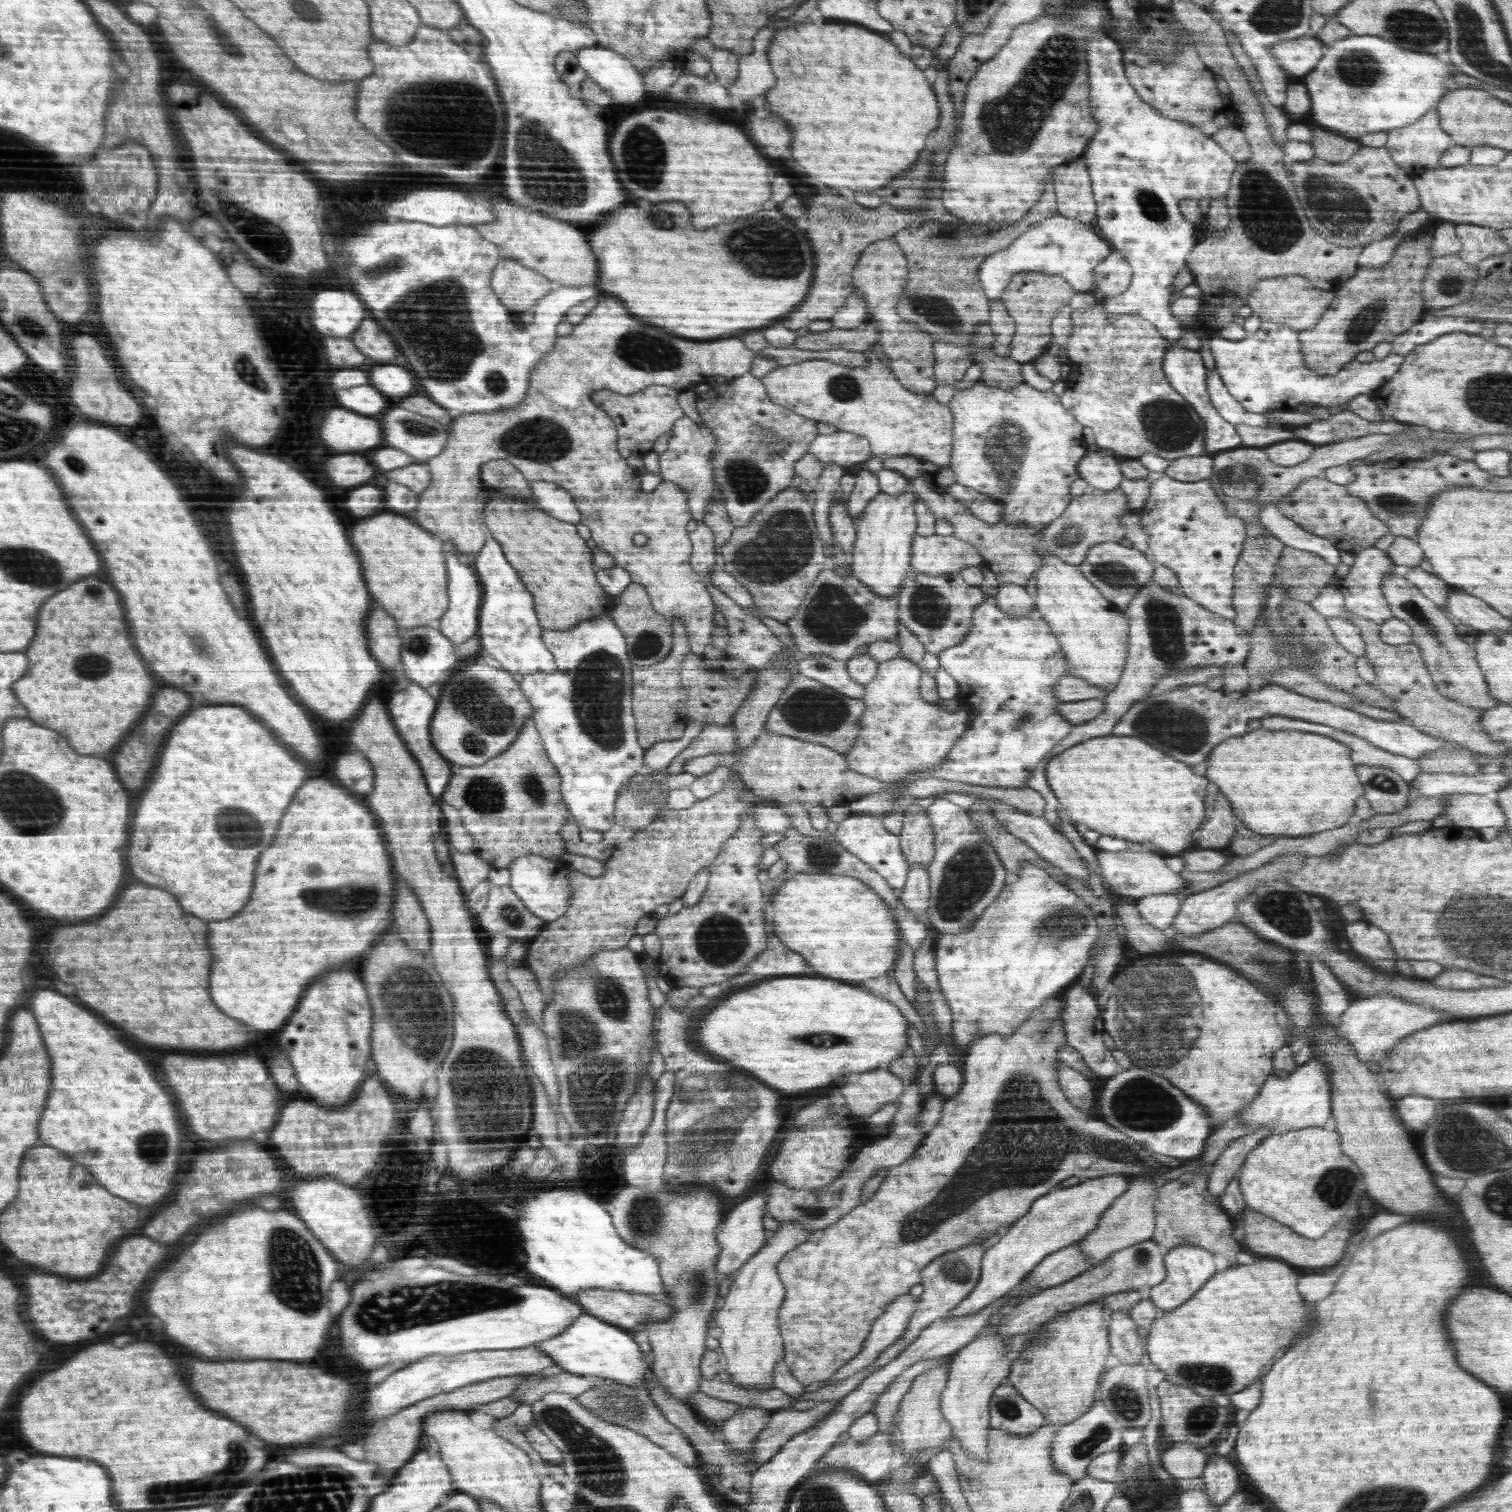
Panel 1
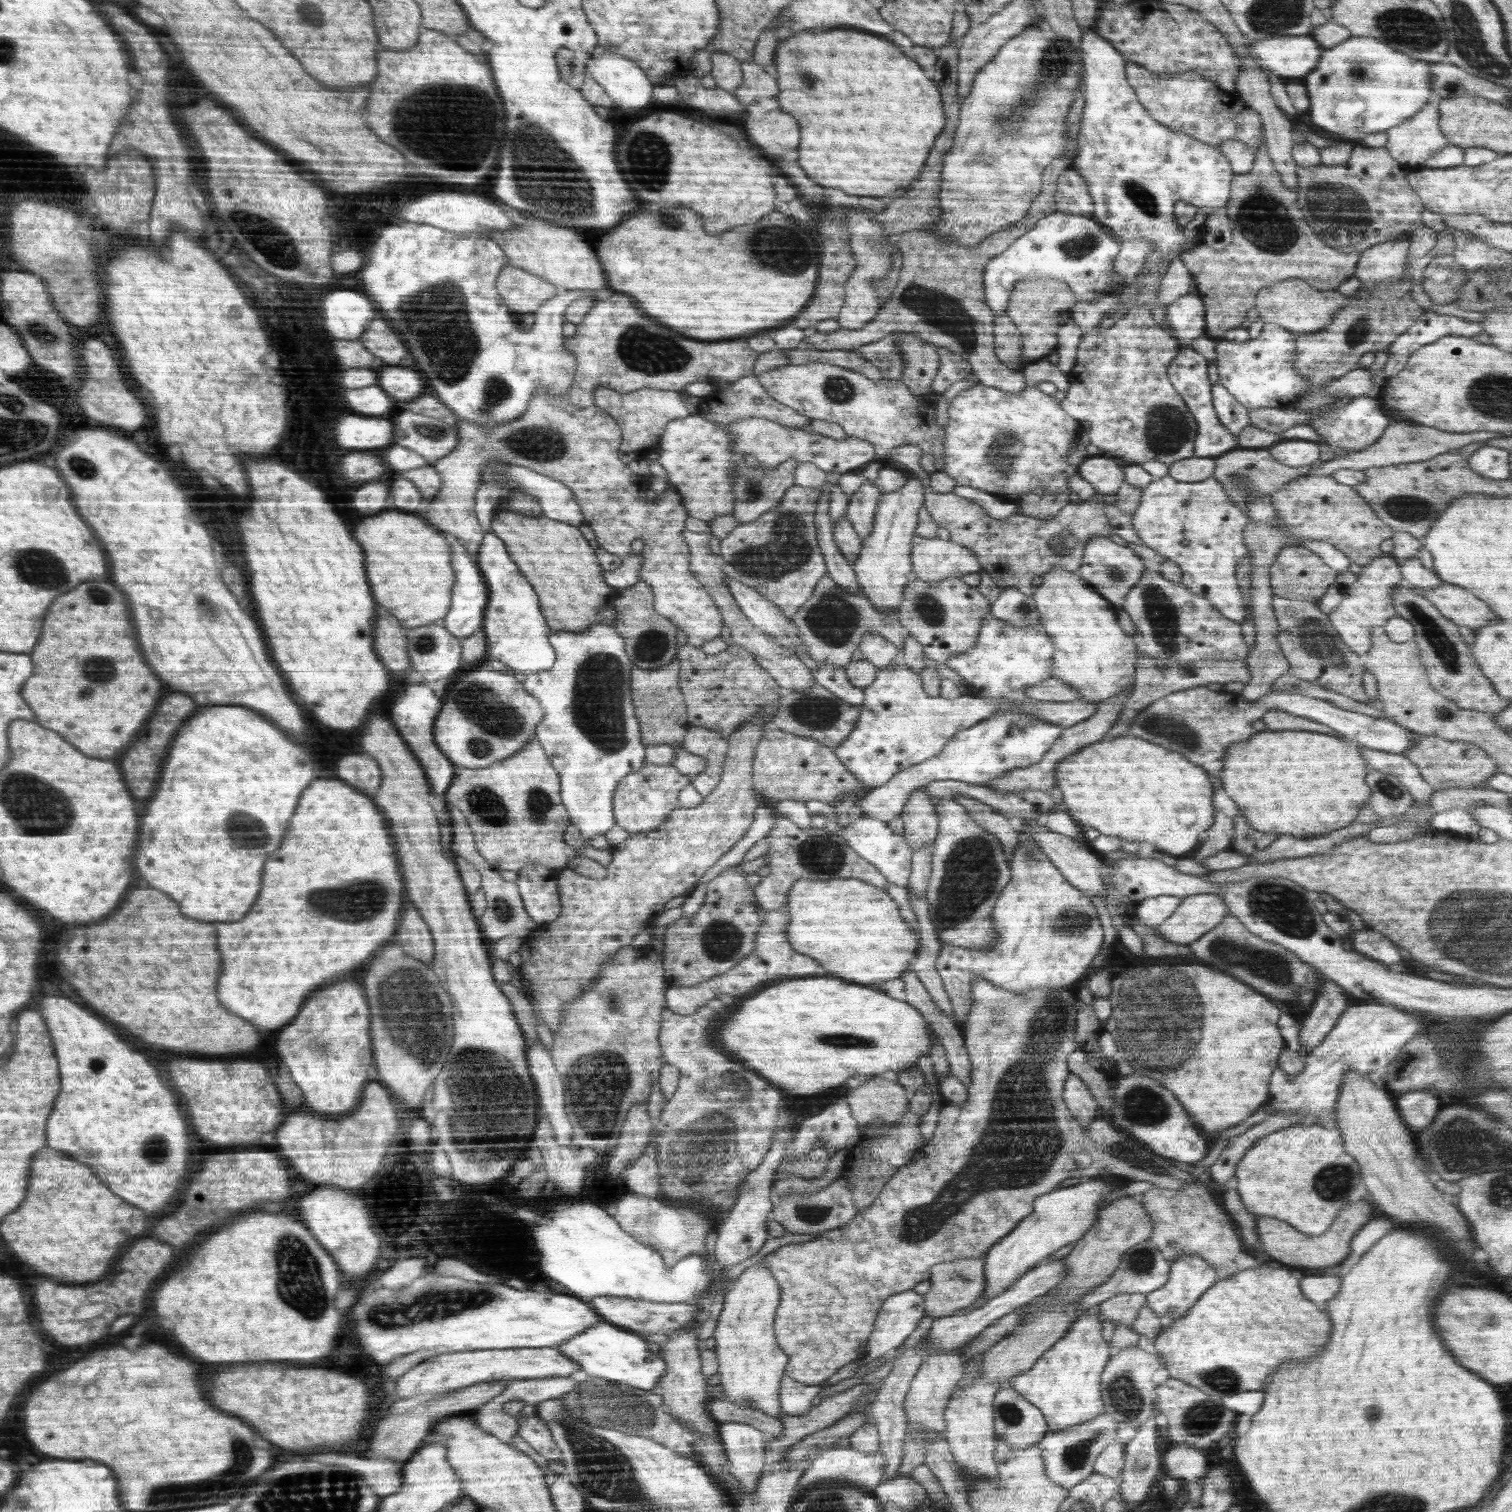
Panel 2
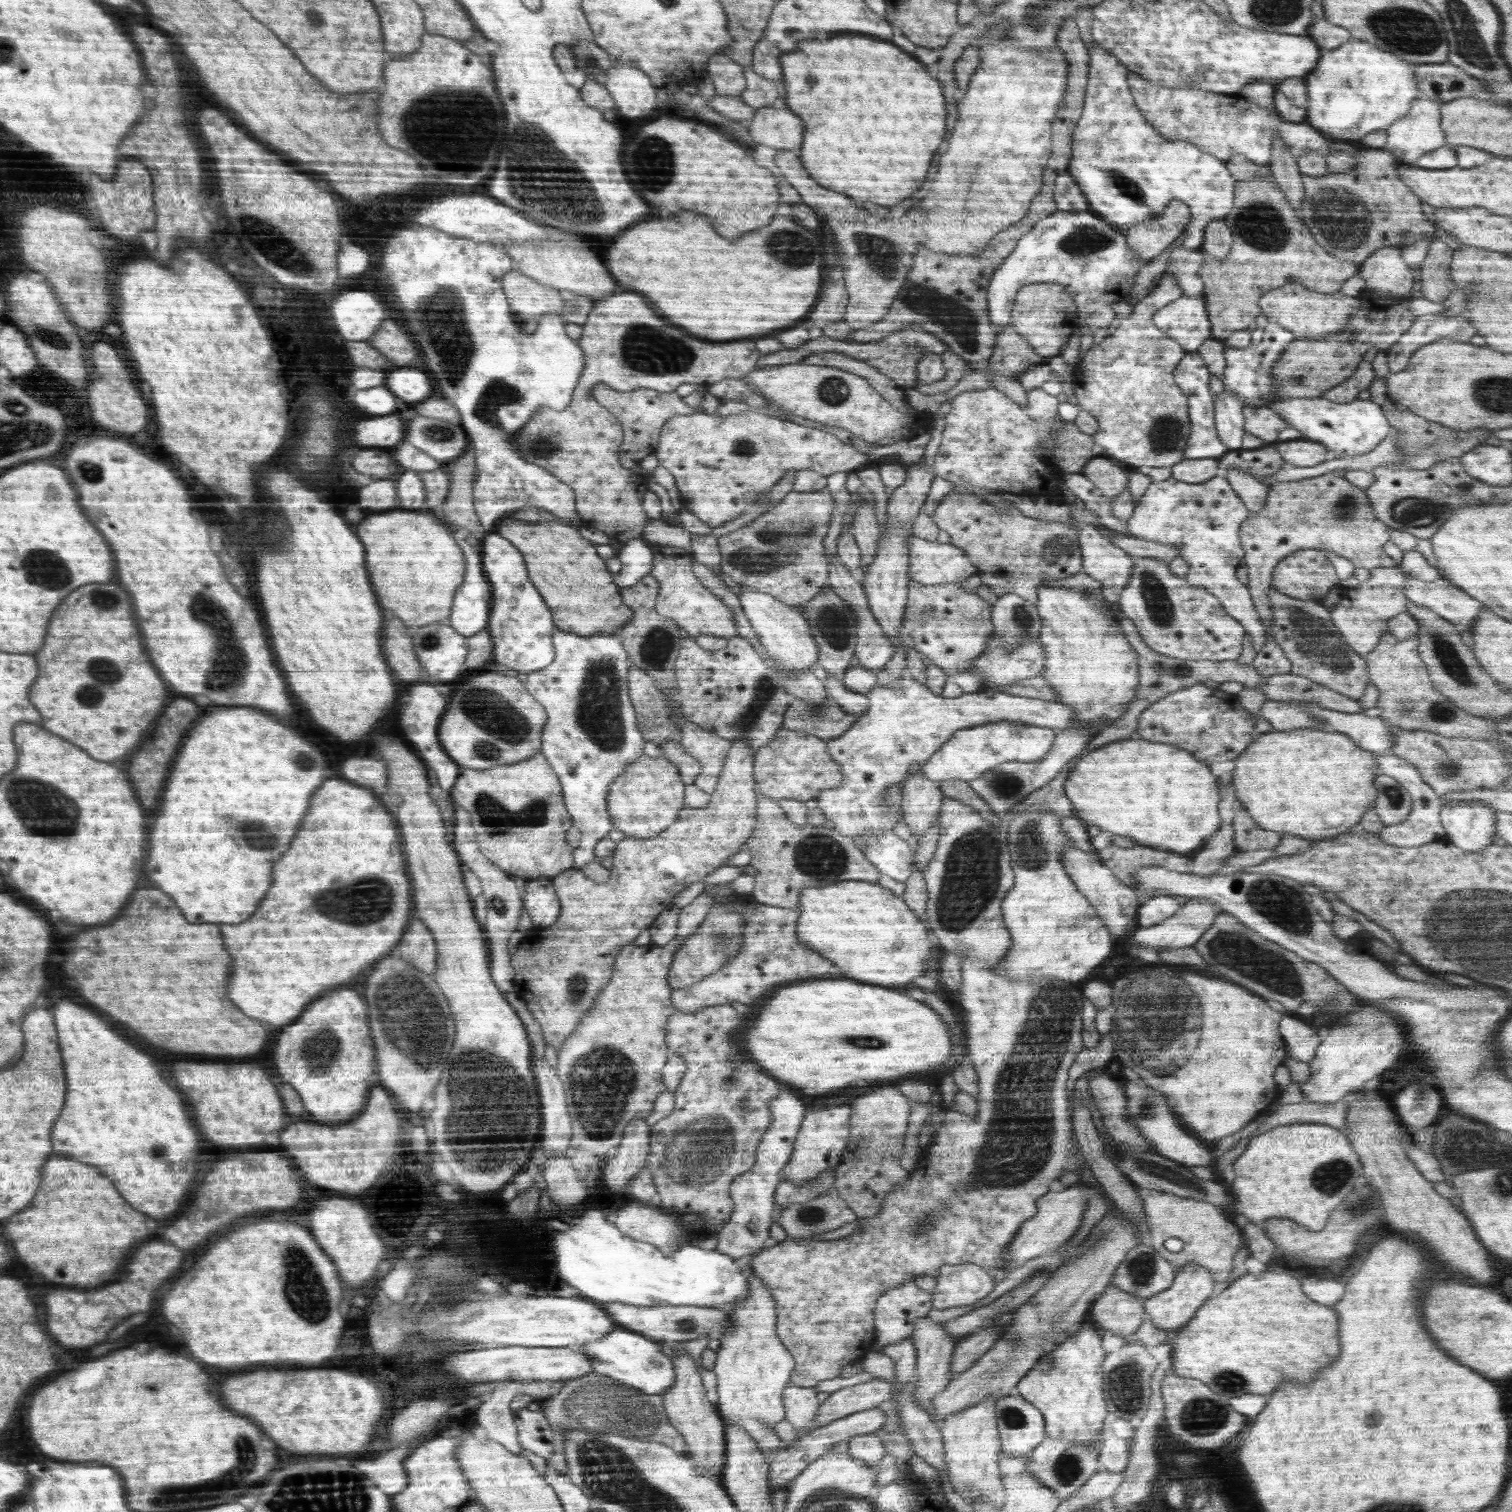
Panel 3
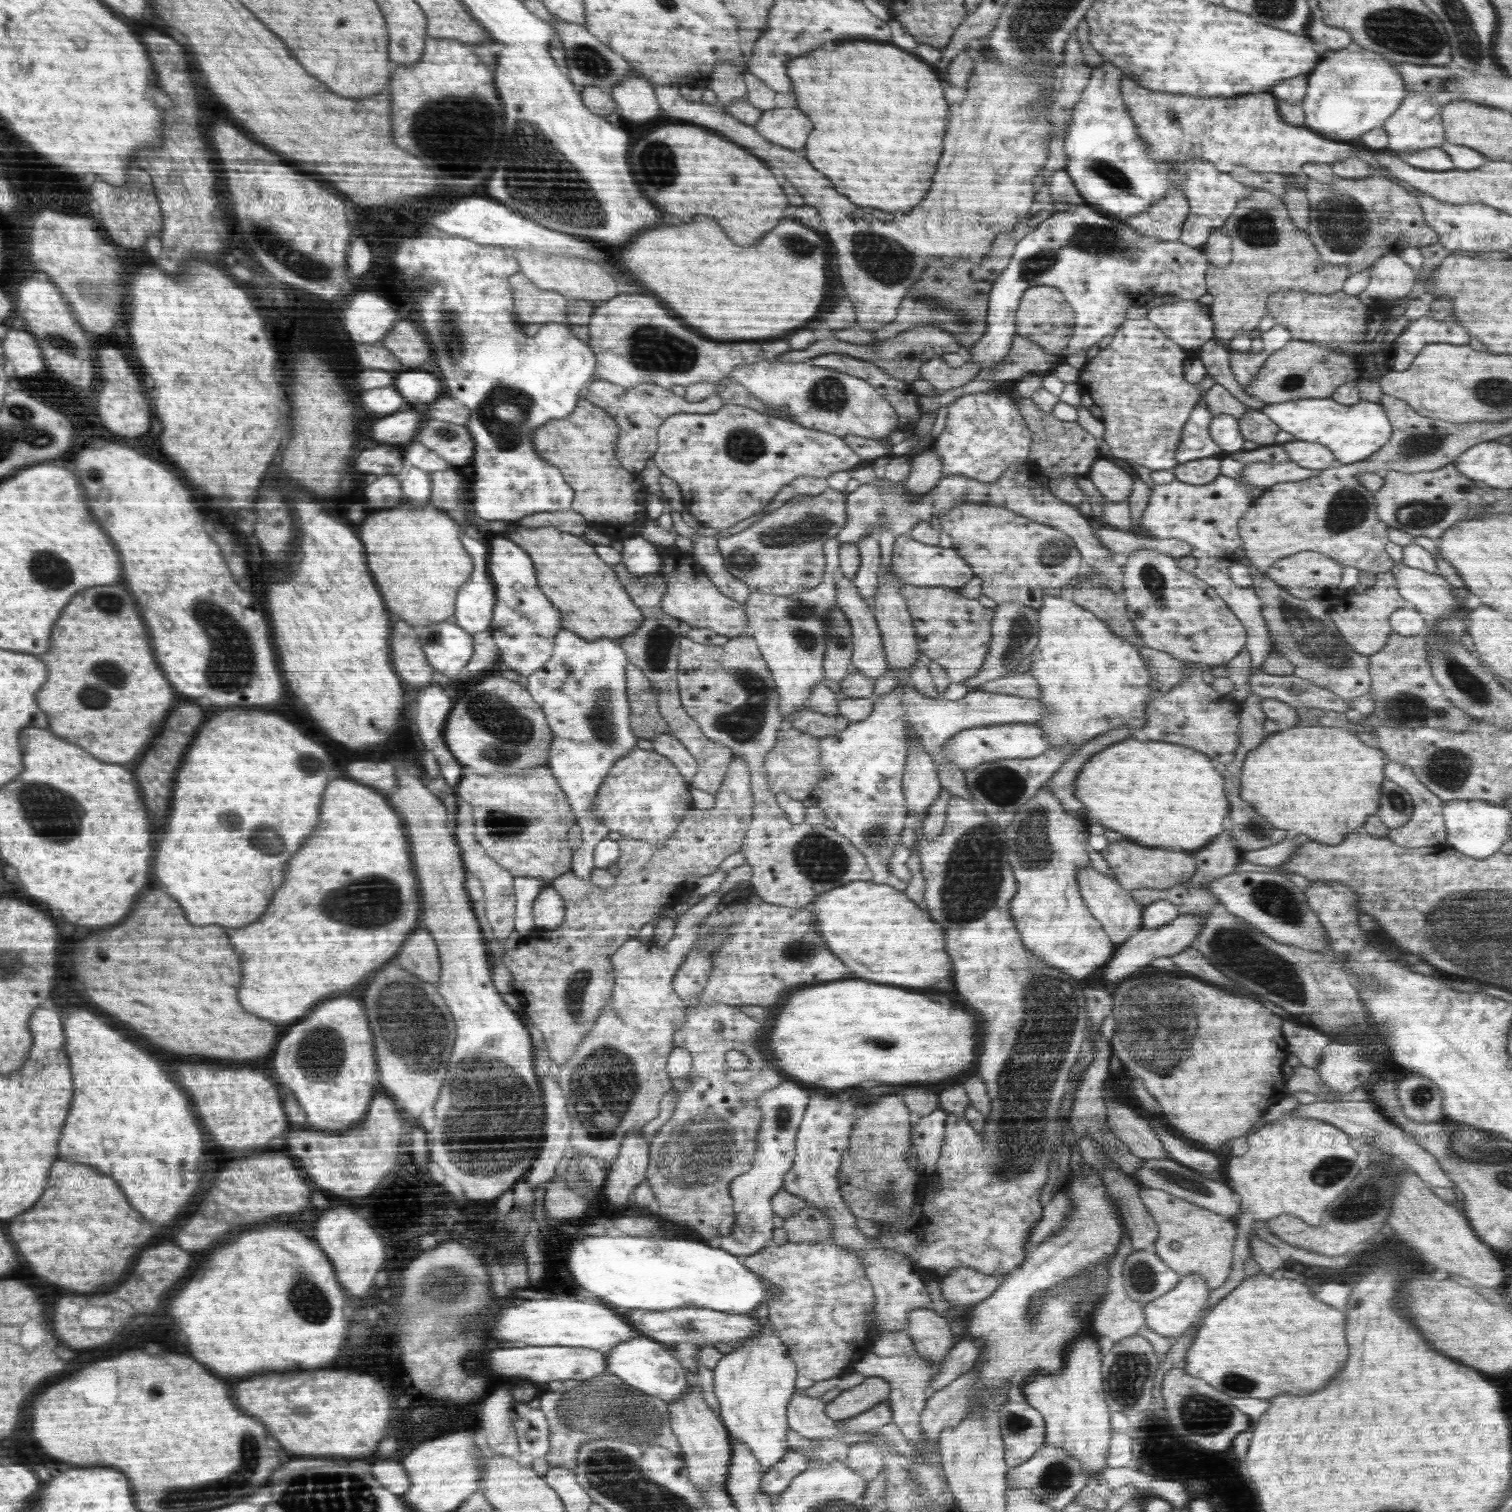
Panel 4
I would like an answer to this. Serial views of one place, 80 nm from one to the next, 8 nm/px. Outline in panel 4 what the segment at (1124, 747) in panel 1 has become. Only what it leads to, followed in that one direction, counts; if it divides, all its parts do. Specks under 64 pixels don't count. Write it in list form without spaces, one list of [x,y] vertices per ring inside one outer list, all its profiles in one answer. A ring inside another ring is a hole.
[[[1127,739],[1094,754],[1081,766],[1074,796],[1084,805],[1083,818],[1098,820],[1134,843],[1192,851],[1204,848],[1225,830],[1224,778],[1212,764],[1204,754],[1184,746]]]

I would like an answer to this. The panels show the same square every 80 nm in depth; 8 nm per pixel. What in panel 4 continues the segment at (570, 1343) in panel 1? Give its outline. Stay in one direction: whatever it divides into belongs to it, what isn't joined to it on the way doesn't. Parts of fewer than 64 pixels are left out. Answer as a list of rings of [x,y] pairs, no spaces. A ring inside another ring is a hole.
[[[640,1335],[640,1338],[632,1338],[628,1342],[622,1342],[622,1344],[614,1346],[614,1348],[602,1351],[604,1351],[605,1359],[607,1360],[608,1373],[616,1375],[620,1380],[646,1394],[661,1398],[663,1401],[669,1403],[687,1393],[687,1388],[689,1387],[687,1383],[689,1381],[688,1376],[687,1380],[684,1380],[682,1366],[664,1350],[664,1344],[660,1344],[660,1342],[655,1342],[654,1340],[650,1340],[650,1338]]]

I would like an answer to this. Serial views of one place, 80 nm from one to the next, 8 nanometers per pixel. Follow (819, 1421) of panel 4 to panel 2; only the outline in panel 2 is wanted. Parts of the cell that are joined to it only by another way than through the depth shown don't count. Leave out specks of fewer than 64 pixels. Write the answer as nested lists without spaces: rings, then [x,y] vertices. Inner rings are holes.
[[[786,1373],[780,1379],[779,1401],[784,1415],[800,1416],[813,1406],[811,1400],[821,1391],[820,1385],[802,1385]]]

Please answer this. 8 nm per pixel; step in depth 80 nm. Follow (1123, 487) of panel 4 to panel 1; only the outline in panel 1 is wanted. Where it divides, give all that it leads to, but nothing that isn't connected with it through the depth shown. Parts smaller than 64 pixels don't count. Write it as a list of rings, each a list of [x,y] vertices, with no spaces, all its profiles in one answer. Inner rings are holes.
[[[1098,449],[1087,453],[1077,464],[1079,477],[1088,484],[1089,489],[1111,491],[1119,487],[1123,474],[1115,456],[1111,453]]]

